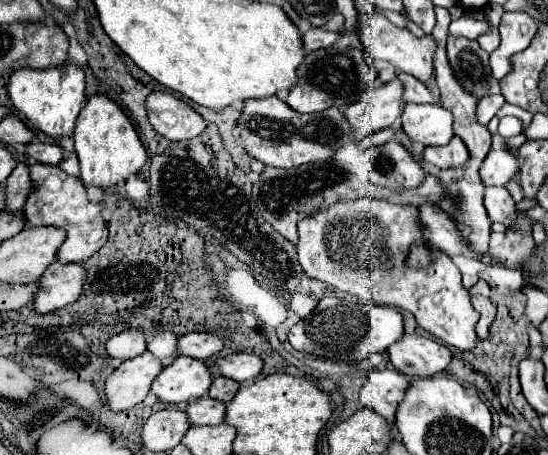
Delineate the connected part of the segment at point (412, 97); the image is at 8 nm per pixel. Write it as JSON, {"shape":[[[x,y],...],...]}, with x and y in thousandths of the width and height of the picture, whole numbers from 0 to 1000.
{"shape":[[[728,160],[724,169],[739,187],[739,226],[801,226],[801,209],[783,200],[783,191],[761,169],[743,160]]]}

